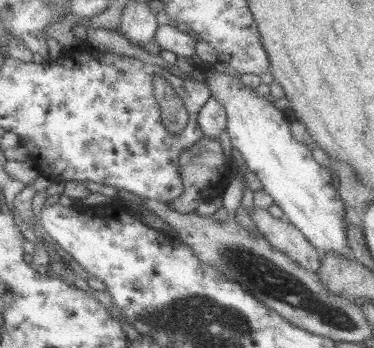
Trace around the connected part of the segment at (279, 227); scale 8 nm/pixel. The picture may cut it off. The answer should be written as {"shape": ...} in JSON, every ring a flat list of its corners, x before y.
{"shape":[[252,206,249,217,257,231,272,247,290,256,299,266,314,272,320,265,320,252,308,243,308,240,284,218,274,218,264,208]]}

